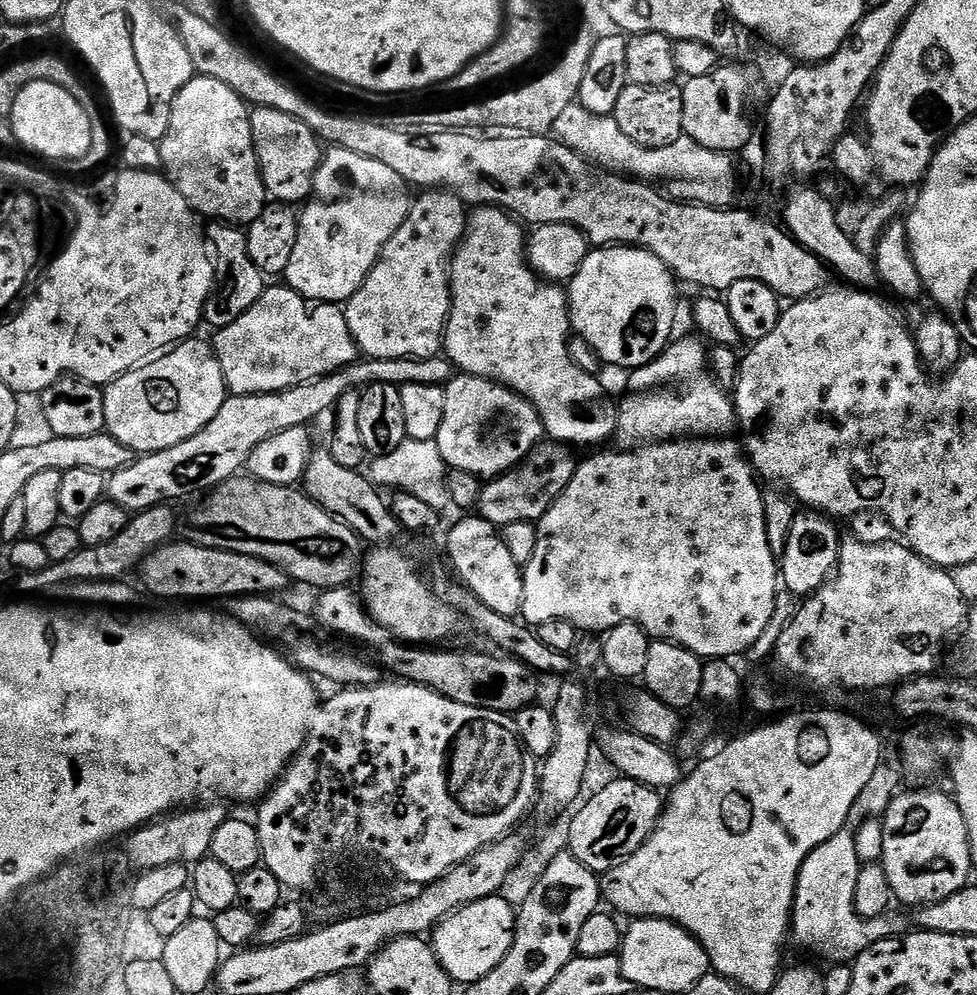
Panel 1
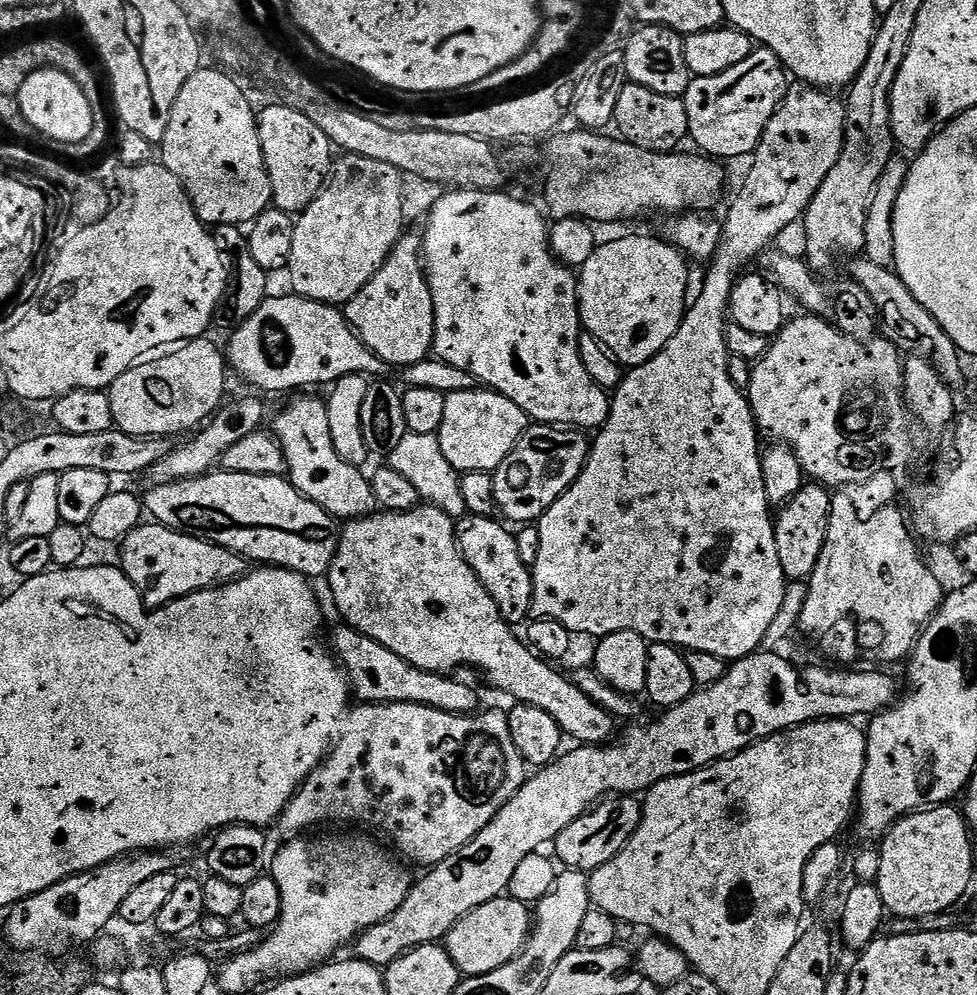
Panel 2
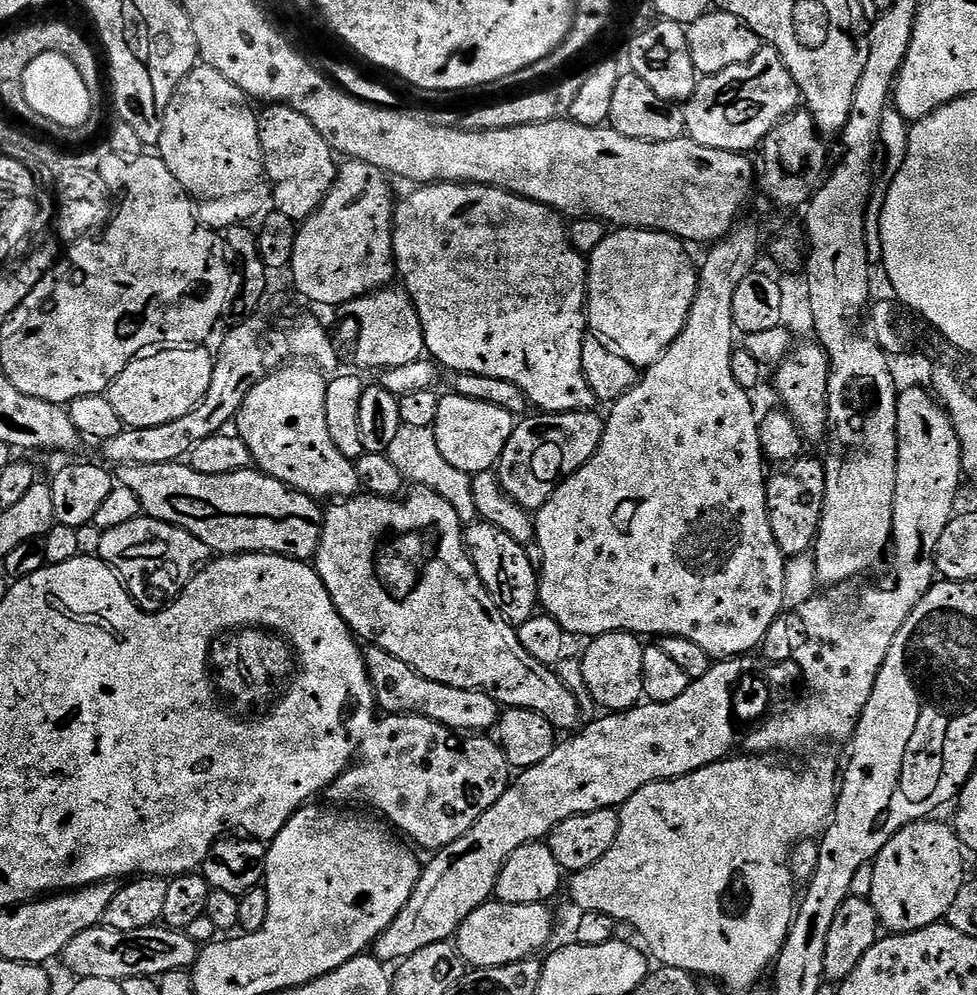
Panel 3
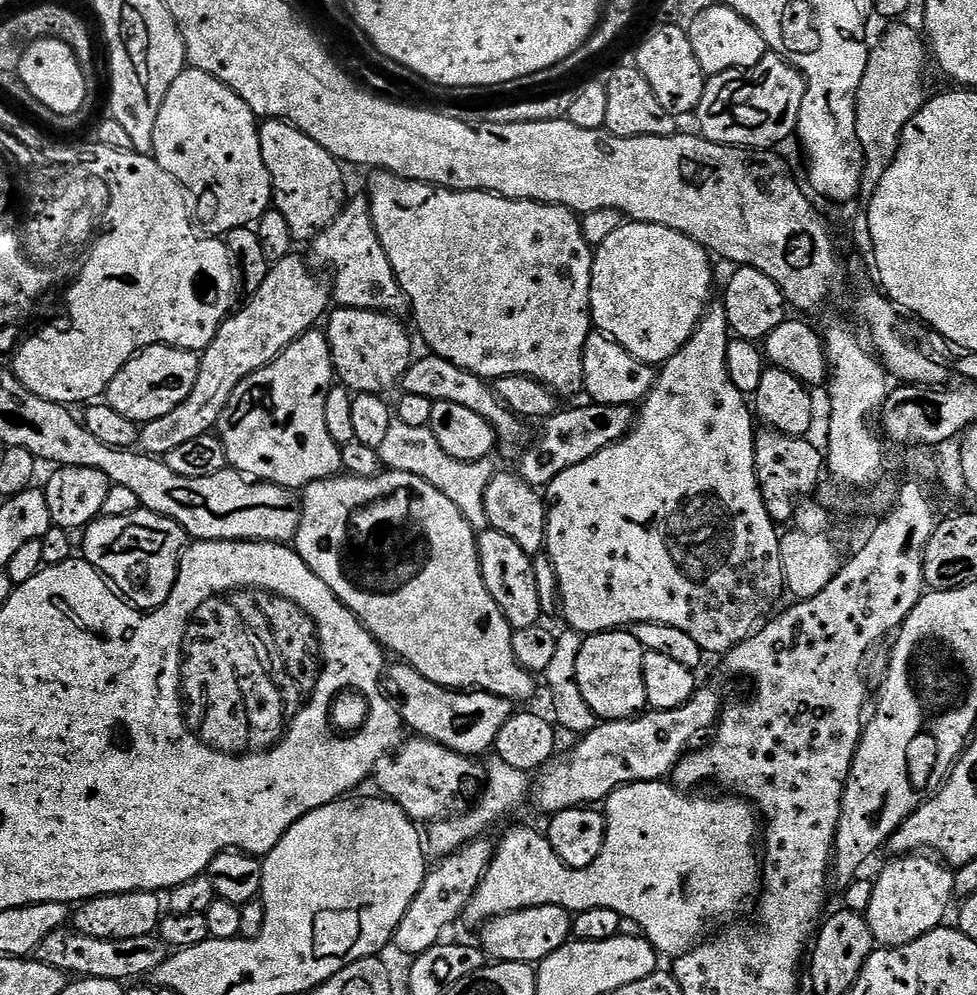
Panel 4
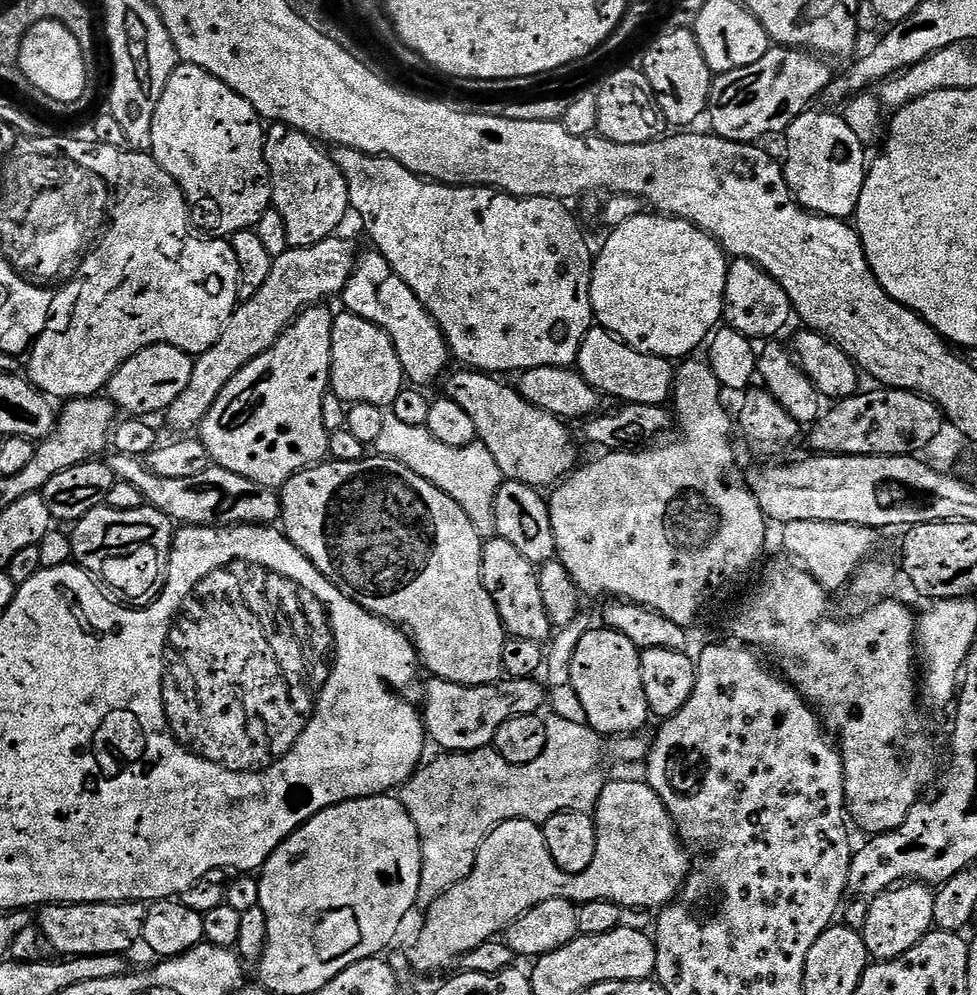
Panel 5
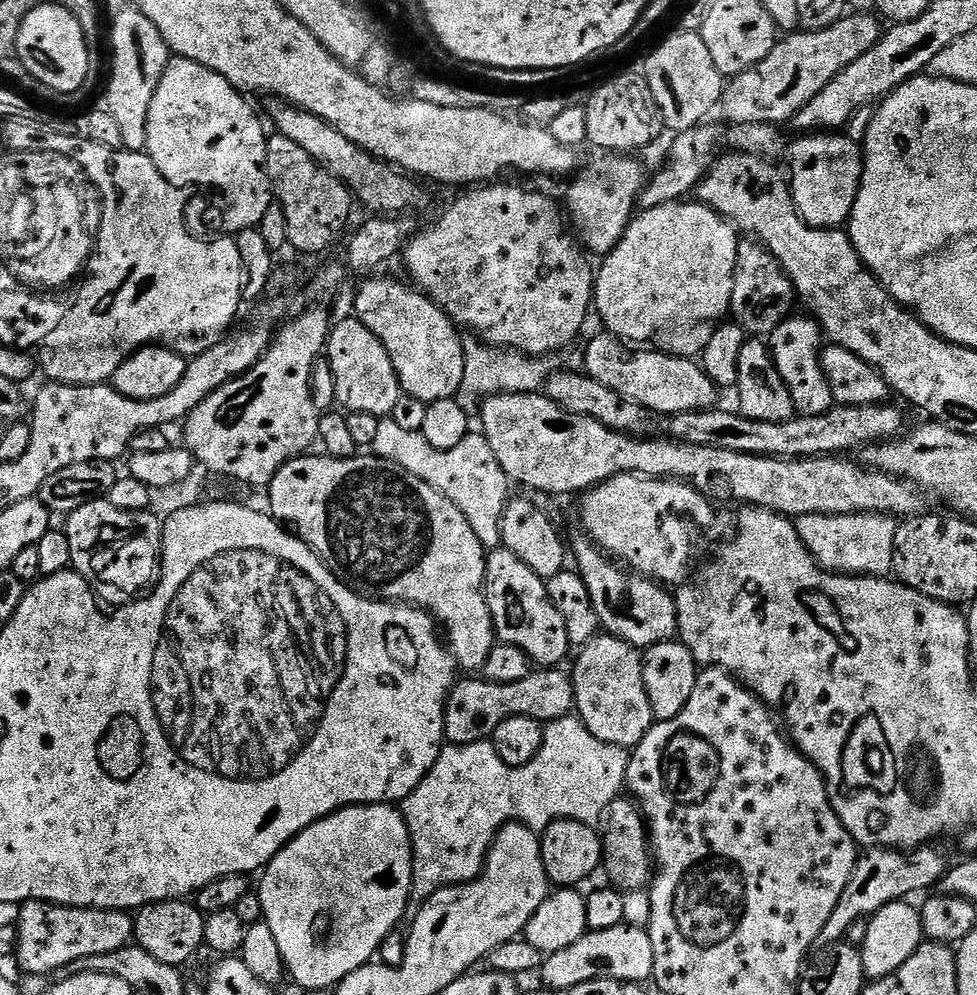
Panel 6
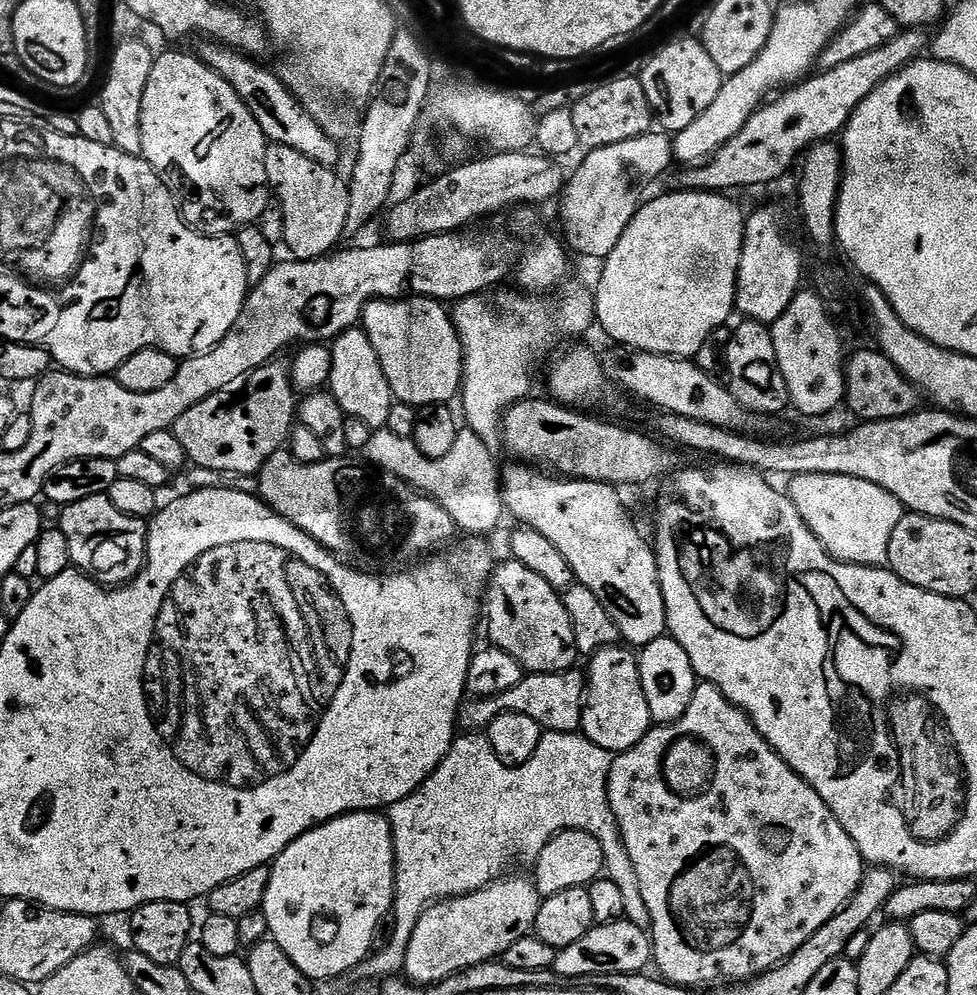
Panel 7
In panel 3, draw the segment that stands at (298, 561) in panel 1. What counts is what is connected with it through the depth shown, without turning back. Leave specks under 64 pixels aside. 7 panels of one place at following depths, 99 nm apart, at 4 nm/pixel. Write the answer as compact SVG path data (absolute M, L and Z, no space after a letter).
M186 462L158 466L135 464L119 469L118 484L134 490L143 515L194 534L216 554L272 552L276 556L308 562L320 549L324 533L321 505L313 497L259 470L215 476L198 474Z

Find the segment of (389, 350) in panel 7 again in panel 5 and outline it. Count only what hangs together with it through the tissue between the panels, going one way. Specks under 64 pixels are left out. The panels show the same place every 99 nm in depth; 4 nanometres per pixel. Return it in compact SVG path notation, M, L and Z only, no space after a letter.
M368 250L365 256L363 253L359 257L354 274L343 290L343 300L343 307L347 311L386 330L386 334L394 342L394 350L398 350L404 375L413 385L428 386L424 384L432 384L436 379L439 381L449 371L450 353L442 330L422 306L422 302L418 302L414 290L410 290L410 286L406 286L402 278L398 278L390 262L386 262L386 258L379 252Z

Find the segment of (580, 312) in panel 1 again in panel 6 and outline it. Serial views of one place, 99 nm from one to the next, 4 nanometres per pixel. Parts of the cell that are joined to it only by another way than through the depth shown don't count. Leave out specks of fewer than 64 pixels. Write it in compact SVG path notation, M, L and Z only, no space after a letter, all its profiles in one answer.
M699 202L688 203L658 206L633 219L616 249L603 257L604 265L595 273L594 308L604 319L603 327L629 345L651 346L657 352L696 358L710 342L713 328L729 315L732 307L741 237L736 225L719 216L716 209Z

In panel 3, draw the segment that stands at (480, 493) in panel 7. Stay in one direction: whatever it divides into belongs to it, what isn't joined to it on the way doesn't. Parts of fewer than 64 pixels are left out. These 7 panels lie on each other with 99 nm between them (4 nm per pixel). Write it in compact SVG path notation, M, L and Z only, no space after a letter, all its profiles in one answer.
M401 426L394 442L390 442L386 454L390 458L390 462L394 462L394 466L398 466L398 471L404 475L404 479L409 485L429 488L434 494L446 498L446 502L450 502L450 506L454 506L454 514L458 514L458 518L465 525L477 523L472 476L458 470L458 466L450 466L450 462L446 462L446 458L442 458L442 450L438 450L435 427Z

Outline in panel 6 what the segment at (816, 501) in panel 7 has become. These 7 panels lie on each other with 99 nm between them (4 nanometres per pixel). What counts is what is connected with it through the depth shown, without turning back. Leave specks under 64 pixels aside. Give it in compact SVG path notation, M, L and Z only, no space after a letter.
M855 512L841 516L806 514L795 517L798 538L806 550L828 572L846 576L883 576L892 572L894 562L894 534L897 521L880 512Z

